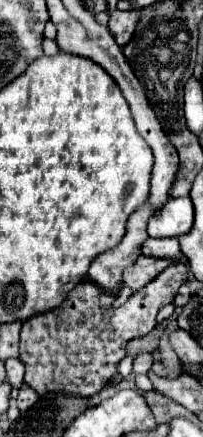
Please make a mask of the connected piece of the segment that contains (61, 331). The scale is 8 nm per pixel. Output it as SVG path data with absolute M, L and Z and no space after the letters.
M171 263L149 285L133 293L121 307L113 307L113 299L117 293L105 293L99 287L93 287L89 281L79 283L55 311L45 311L23 321L19 359L25 363L25 383L33 387L39 395L49 391L63 391L63 393L81 395L81 397L95 395L117 373L115 367L125 357L125 343L133 337L147 335L157 325L157 319L155 319L157 311L175 299L177 289L185 281L187 281L187 265Z

